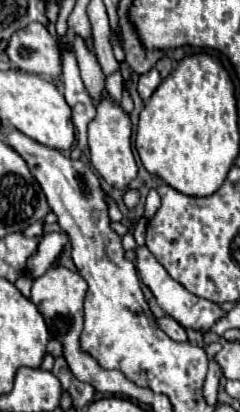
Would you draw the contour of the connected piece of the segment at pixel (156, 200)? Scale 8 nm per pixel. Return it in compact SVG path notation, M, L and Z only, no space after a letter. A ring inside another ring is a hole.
M151 189L149 195L147 195L147 199L145 199L145 217L151 219L157 213L159 207L161 207L161 197L159 197L157 189Z

